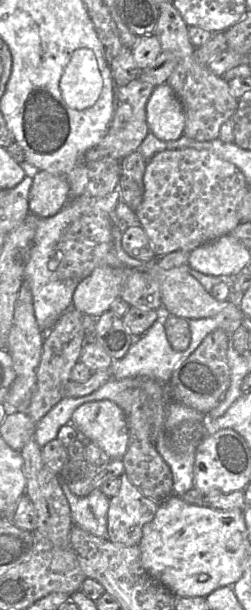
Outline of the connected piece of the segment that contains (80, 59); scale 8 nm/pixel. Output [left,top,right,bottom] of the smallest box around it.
[60,48,102,110]

